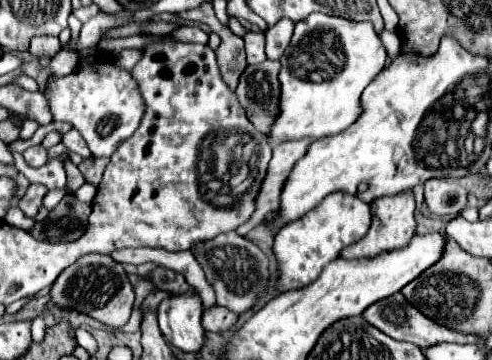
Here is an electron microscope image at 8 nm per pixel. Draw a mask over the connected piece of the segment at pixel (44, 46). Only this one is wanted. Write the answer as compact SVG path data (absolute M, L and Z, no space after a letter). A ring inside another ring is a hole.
M45 34L43 36L35 36L35 38L31 38L29 54L31 56L45 54L47 58L53 58L57 54L59 46L61 46L61 42L59 42L57 36L45 36Z

